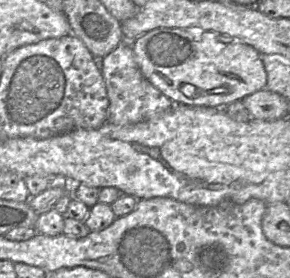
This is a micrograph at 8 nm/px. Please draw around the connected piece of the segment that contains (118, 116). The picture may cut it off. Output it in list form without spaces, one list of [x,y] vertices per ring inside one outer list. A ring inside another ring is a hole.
[[[123,39],[112,52],[103,57],[102,75],[109,98],[107,122],[114,125],[135,124],[163,114],[175,105],[143,76],[131,44]]]

